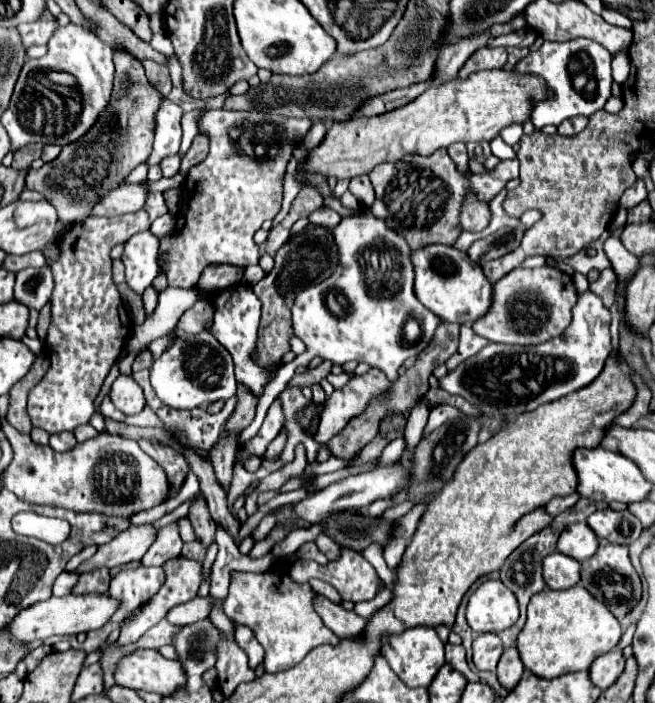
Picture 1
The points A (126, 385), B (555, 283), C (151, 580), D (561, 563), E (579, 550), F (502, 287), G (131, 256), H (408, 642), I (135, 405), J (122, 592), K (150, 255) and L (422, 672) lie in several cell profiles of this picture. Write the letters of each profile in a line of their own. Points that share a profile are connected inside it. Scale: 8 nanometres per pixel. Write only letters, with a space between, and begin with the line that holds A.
A I
B F
C J
D
E
G K
H L

